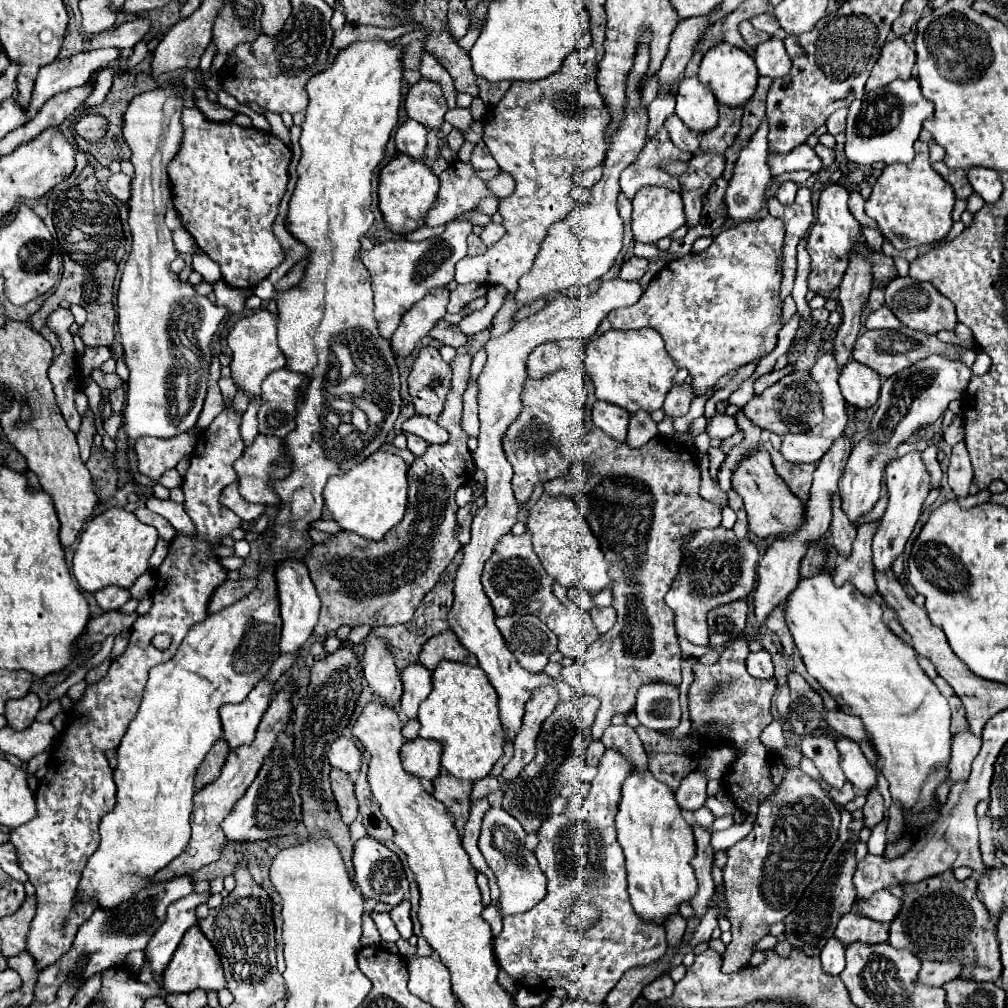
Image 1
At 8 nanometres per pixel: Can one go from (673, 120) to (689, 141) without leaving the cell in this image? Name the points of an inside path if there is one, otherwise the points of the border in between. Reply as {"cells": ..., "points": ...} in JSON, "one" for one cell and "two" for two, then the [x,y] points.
{"cells":"one","points":[[682,131]]}

